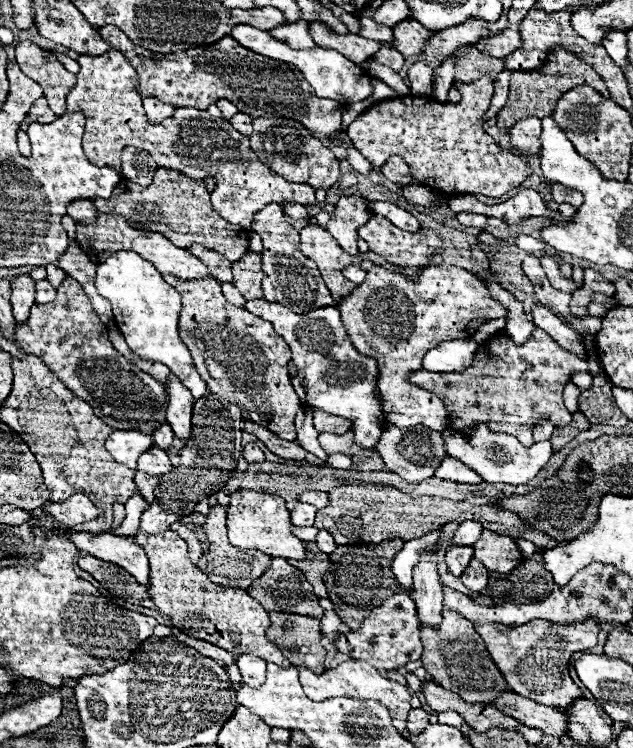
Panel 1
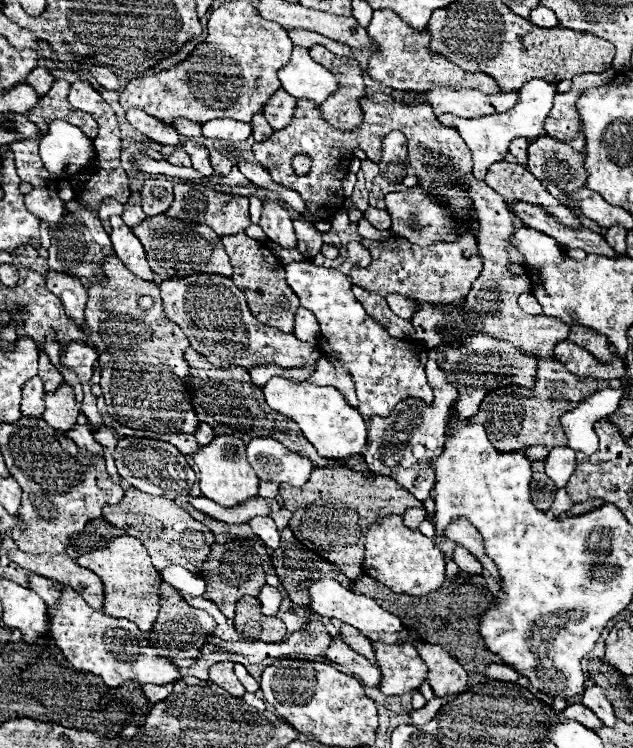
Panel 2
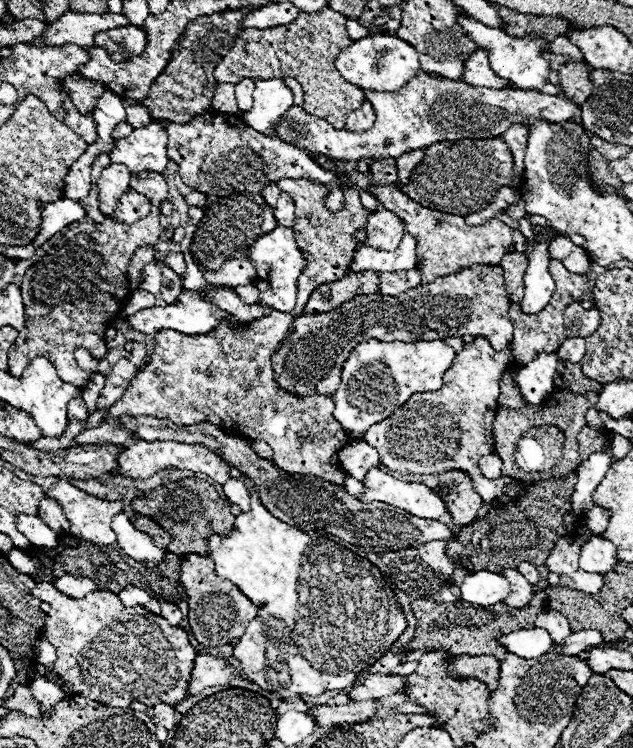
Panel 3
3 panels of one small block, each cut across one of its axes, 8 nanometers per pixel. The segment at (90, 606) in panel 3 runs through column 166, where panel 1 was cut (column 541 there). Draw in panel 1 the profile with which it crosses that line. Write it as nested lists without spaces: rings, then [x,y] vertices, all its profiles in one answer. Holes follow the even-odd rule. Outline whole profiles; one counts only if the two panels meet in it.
[[[532,620],[522,626],[502,624],[476,624],[476,632],[482,636],[494,664],[504,672],[508,688],[524,698],[530,698],[544,706],[566,708],[582,696],[580,688],[572,682],[568,660],[578,650],[588,650],[598,642],[598,620],[584,620],[578,624],[548,624]]]

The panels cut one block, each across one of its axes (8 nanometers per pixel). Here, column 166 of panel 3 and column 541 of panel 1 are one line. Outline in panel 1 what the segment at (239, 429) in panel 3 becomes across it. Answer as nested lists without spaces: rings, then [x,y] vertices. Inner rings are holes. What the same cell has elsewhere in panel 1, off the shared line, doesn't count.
[[[534,328],[528,344],[520,346],[500,330],[500,334],[480,344],[472,364],[462,372],[418,370],[408,376],[408,382],[444,400],[448,428],[454,432],[468,436],[482,422],[492,432],[512,434],[520,444],[532,446],[532,430],[540,420],[550,420],[554,426],[570,424],[572,414],[564,406],[562,392],[576,372],[588,372],[586,360],[562,350],[544,330]]]

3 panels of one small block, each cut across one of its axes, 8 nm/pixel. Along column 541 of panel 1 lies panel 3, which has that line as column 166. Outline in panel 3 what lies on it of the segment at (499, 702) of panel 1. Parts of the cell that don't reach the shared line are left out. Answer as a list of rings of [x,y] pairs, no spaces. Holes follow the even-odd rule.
[[[156,704],[156,706],[152,708],[152,720],[154,720],[154,724],[164,726],[166,730],[170,730],[170,728],[176,724],[174,716],[176,716],[174,706],[168,706],[168,704]]]

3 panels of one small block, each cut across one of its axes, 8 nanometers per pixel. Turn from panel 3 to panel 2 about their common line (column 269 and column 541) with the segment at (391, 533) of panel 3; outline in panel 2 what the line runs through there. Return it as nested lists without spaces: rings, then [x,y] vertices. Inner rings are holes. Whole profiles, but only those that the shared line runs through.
[[[534,460],[532,462],[532,500],[534,500],[538,510],[546,512],[550,508],[554,490],[556,490],[556,486],[544,474],[544,462],[542,460]]]

